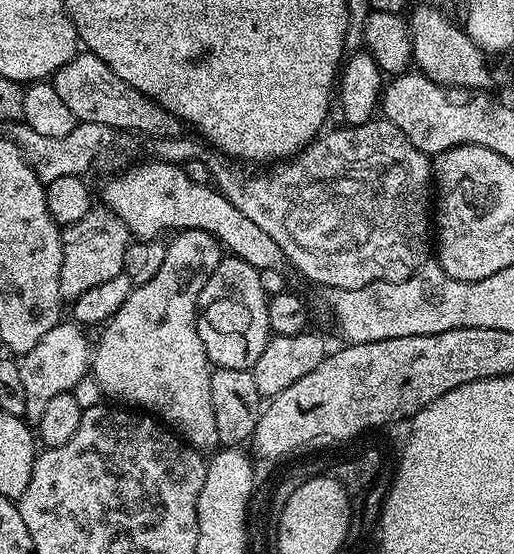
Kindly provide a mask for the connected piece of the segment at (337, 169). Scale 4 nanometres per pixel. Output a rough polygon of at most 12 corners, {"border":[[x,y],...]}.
{"border":[[382,116],[211,182],[322,288],[429,258],[432,159]]}

